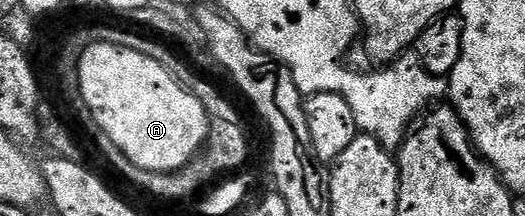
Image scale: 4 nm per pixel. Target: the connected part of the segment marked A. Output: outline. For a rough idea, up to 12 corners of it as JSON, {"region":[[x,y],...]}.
{"region":[[91,44],[76,63],[96,122],[139,168],[182,170],[207,108],[151,56]]}

